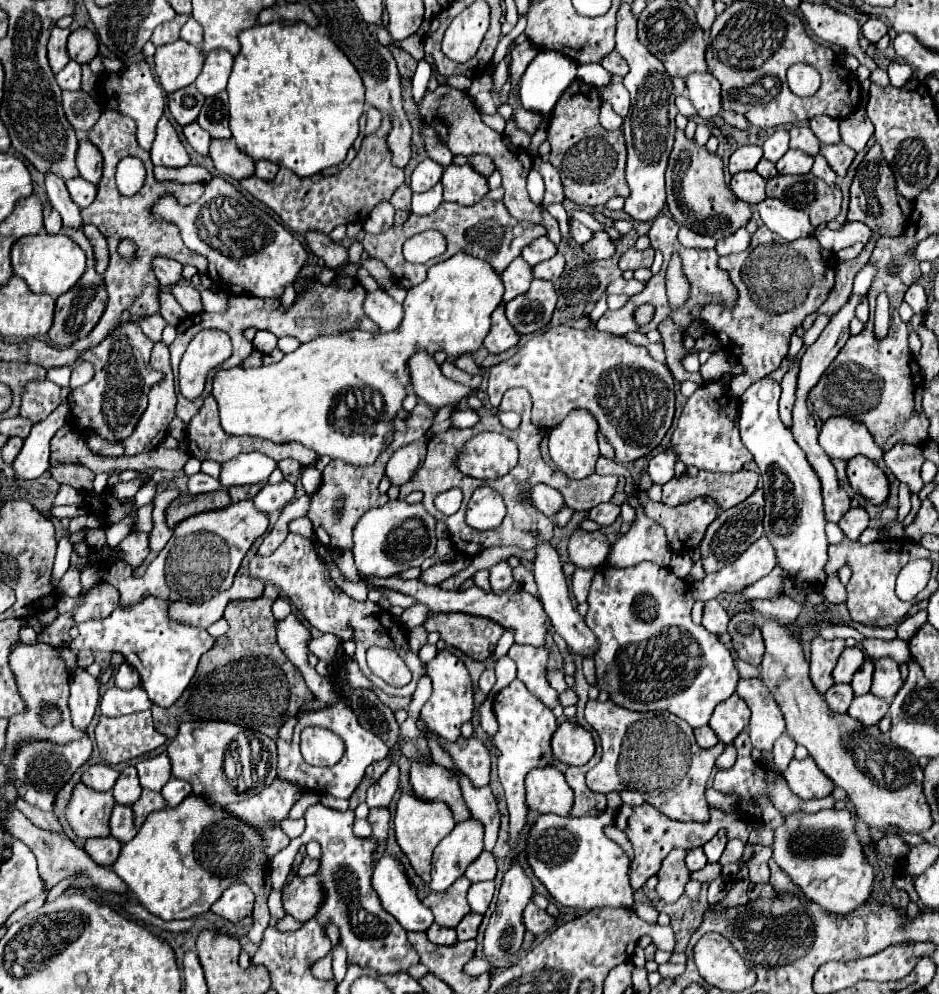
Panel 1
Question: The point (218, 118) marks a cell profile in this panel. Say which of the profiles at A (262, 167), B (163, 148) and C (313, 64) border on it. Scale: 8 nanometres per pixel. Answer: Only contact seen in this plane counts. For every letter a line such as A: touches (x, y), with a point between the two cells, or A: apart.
A: apart
B: apart
C: touches (228, 113)

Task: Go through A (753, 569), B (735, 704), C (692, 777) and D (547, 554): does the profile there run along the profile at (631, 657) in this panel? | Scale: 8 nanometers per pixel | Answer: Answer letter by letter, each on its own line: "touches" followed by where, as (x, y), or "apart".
A: touches (693, 592)
B: touches (717, 704)
C: touches (653, 710)
D: touches (594, 634)

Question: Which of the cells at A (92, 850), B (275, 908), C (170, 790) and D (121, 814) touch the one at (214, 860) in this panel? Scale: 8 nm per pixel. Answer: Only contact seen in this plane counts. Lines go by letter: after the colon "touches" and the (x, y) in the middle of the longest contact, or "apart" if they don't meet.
A: touches (117, 856)
B: touches (267, 905)
C: touches (181, 802)
D: touches (131, 838)

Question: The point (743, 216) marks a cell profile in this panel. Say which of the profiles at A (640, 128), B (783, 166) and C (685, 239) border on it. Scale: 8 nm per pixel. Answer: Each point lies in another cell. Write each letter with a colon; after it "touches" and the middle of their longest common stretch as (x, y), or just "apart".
A: touches (666, 168)
B: apart
C: touches (699, 233)

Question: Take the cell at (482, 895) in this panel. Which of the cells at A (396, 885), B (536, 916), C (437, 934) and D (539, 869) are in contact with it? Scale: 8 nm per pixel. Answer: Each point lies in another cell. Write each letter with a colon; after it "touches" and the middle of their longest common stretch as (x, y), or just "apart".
A: apart
B: apart
C: apart
D: apart

